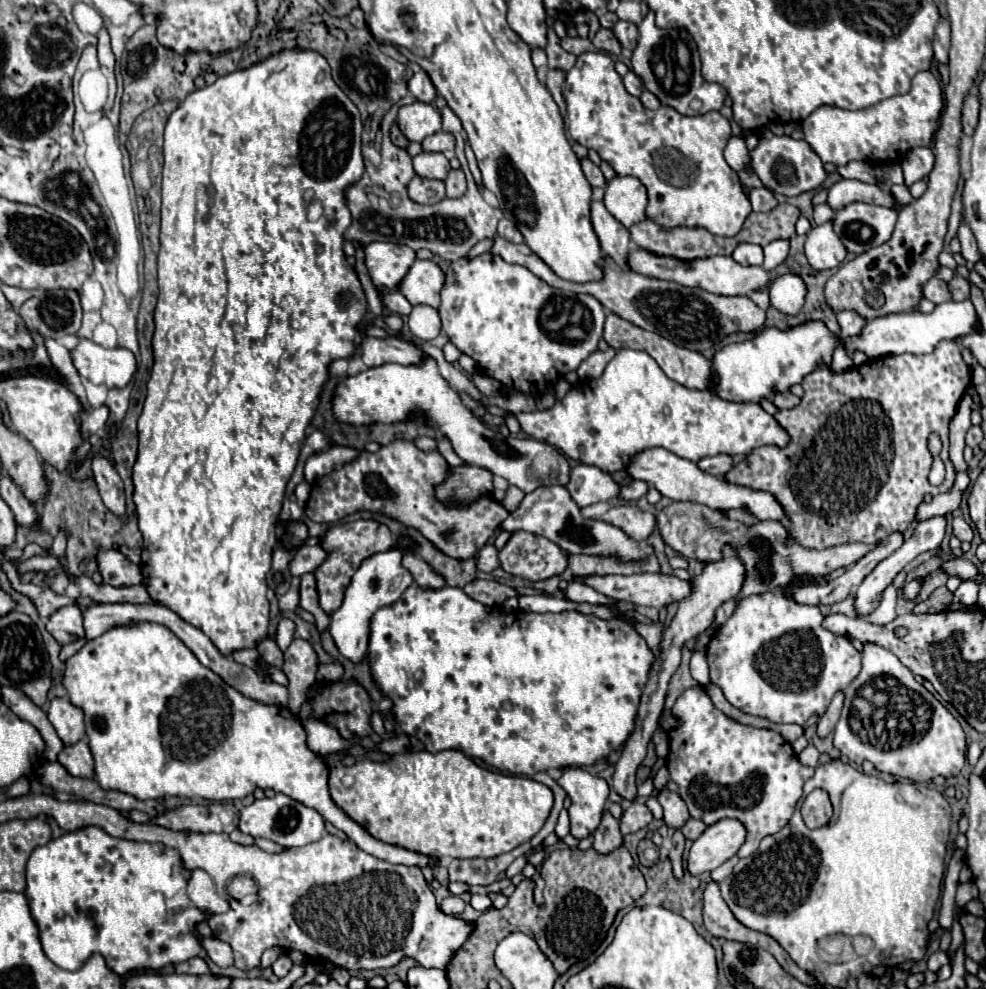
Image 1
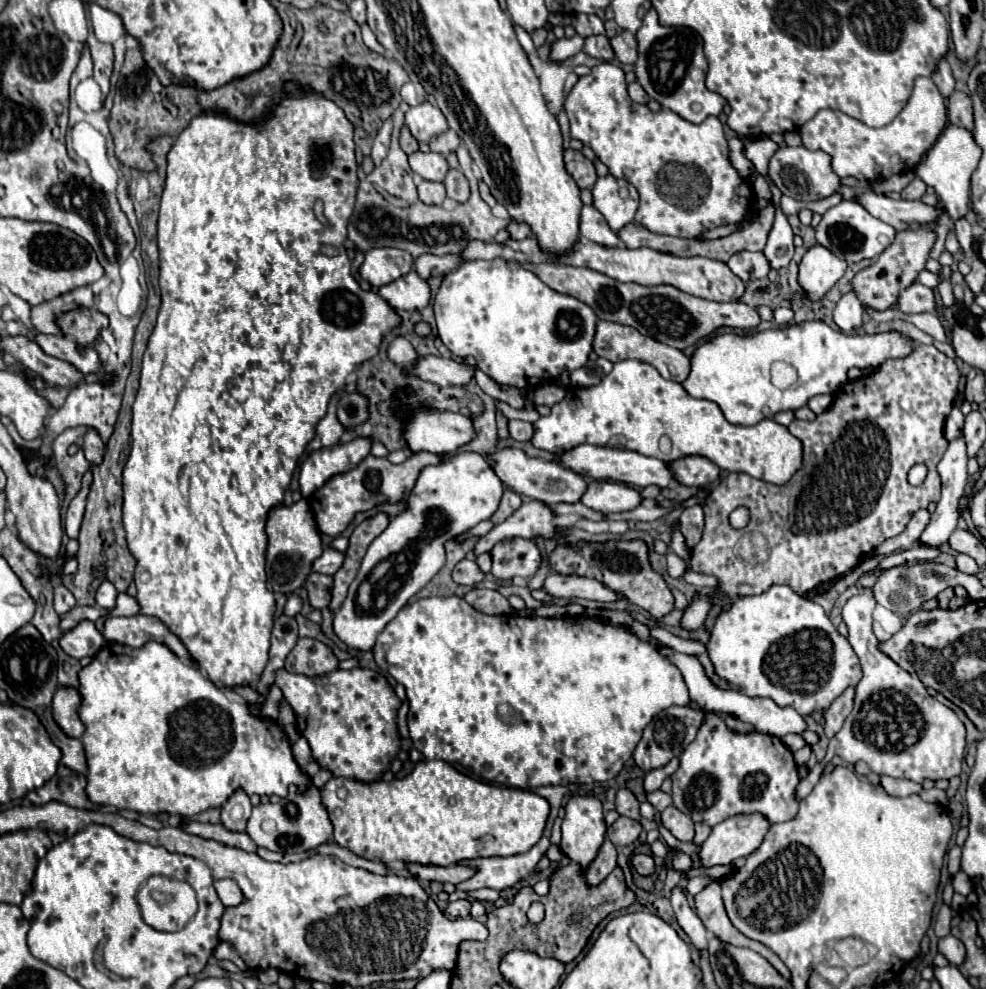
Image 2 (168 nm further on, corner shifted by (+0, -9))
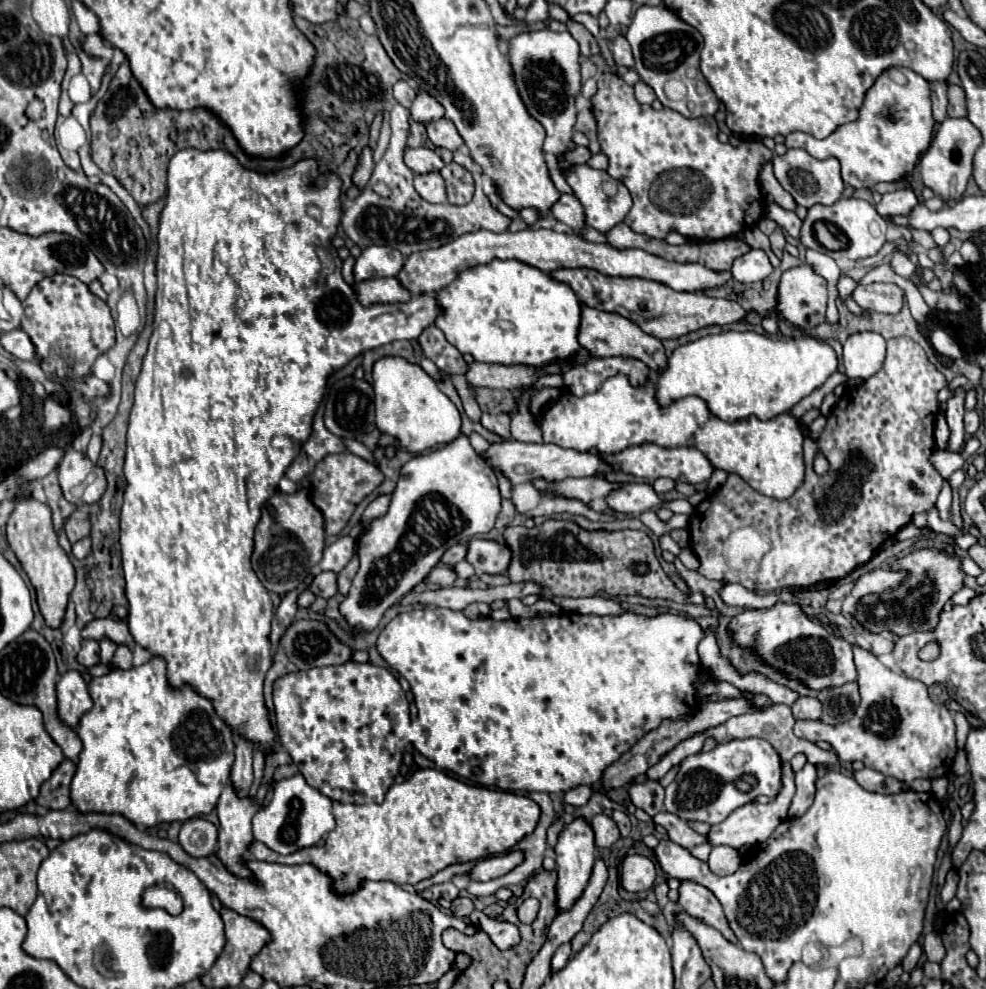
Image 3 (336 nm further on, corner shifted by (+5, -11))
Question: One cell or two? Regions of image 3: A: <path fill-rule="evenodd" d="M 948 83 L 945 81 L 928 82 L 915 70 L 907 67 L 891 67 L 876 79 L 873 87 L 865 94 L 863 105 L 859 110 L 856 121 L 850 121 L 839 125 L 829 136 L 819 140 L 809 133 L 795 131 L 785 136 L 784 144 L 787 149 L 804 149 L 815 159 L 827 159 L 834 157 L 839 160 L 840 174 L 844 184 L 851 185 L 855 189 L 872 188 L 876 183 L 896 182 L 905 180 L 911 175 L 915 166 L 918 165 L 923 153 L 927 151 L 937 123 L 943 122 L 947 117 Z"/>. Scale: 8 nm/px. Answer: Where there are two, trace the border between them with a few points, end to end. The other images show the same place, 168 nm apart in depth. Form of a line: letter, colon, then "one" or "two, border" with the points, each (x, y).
A: two, border (930, 82), (929, 97), (932, 117), (937, 122)

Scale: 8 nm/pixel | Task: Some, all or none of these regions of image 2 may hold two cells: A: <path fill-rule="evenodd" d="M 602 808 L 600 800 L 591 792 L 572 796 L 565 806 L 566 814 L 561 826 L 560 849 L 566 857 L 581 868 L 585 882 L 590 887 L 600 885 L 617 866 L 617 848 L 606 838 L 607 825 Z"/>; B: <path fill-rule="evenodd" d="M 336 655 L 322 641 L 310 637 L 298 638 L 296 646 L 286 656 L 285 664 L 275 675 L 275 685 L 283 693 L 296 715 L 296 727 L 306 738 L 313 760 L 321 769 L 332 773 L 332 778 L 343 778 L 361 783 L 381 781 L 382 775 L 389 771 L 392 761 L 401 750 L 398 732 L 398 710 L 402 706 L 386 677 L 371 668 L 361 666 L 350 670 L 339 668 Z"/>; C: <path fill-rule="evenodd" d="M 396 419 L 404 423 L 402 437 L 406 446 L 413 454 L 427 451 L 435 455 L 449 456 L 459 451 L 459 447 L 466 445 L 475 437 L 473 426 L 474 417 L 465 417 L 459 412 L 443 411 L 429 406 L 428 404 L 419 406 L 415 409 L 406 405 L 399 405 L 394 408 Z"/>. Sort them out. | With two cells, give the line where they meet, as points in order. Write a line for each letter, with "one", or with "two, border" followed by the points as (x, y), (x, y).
A: two, border (605, 837), (595, 856), (584, 875)
B: two, border (283, 668), (289, 672), (309, 675), (323, 674), (338, 668)
C: one

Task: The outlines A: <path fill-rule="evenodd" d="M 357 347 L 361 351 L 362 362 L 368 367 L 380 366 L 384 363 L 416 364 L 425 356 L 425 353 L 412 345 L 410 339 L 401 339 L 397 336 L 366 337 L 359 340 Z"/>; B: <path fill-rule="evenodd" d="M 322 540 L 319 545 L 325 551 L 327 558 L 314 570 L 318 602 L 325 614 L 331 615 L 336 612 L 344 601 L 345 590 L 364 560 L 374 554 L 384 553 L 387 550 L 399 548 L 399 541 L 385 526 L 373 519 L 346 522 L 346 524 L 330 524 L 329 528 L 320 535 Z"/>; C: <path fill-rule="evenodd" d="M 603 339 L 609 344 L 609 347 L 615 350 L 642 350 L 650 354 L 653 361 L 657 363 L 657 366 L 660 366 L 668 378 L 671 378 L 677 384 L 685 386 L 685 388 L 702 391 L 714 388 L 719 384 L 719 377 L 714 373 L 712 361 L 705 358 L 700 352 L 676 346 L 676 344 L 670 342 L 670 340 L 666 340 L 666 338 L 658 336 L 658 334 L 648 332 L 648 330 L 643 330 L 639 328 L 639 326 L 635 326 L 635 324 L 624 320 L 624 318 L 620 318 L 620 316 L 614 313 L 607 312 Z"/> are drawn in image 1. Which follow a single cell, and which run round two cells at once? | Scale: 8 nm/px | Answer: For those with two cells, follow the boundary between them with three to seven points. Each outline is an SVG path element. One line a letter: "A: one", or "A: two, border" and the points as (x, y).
A: one
B: one
C: one

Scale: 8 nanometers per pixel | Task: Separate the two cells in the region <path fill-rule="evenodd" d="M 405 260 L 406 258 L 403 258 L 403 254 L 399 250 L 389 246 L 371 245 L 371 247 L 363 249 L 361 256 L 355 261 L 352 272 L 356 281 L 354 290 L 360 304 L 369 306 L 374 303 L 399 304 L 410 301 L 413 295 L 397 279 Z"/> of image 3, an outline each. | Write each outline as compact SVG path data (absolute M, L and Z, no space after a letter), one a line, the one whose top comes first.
M371 245L362 250L355 261L352 276L356 282L384 277L397 277L406 258L399 250L389 246Z
M384 277L356 282L354 287L360 304L369 306L374 303L399 304L413 298L397 277Z

